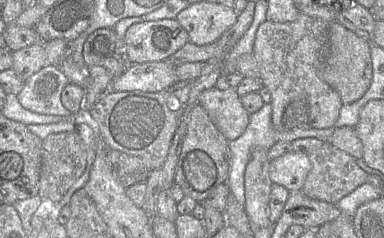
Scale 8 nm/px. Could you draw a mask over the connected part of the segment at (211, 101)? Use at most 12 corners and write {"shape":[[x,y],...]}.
{"shape":[[235,88],[203,91],[198,102],[228,141],[250,114]]}

